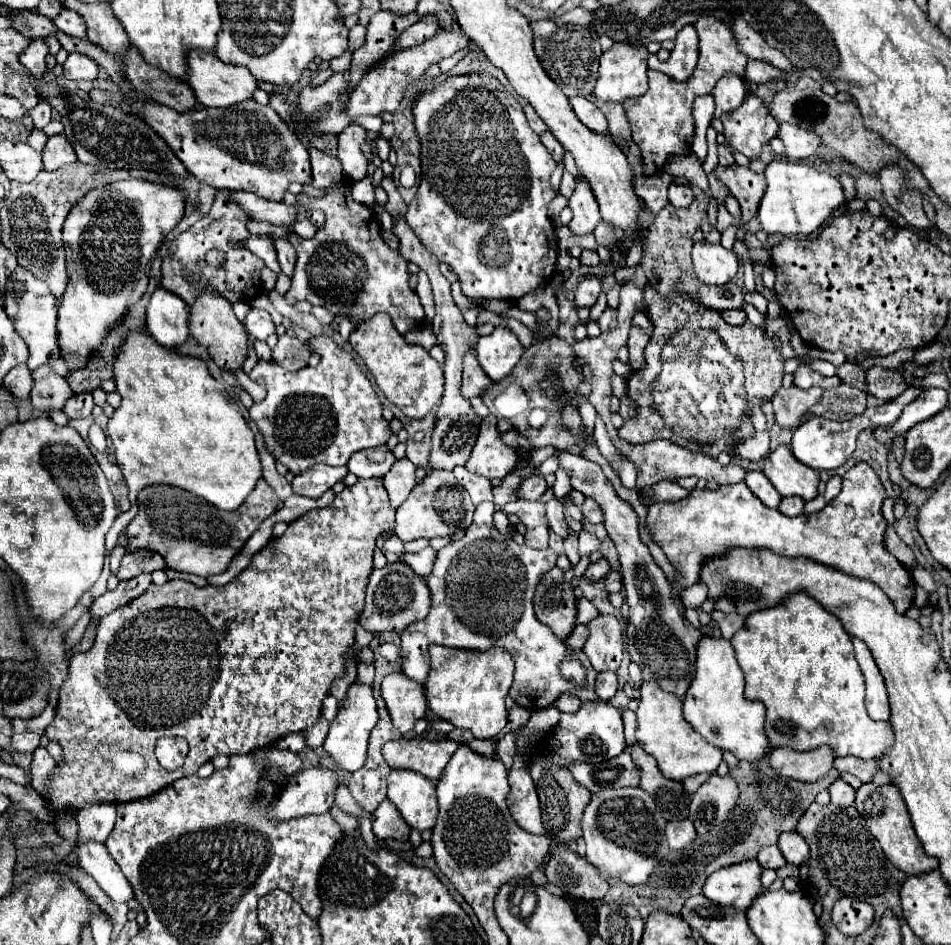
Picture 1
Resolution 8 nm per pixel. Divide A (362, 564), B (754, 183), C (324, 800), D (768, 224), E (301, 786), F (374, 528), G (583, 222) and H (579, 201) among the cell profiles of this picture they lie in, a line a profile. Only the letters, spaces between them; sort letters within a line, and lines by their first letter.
A F
B
C E
D
G H

